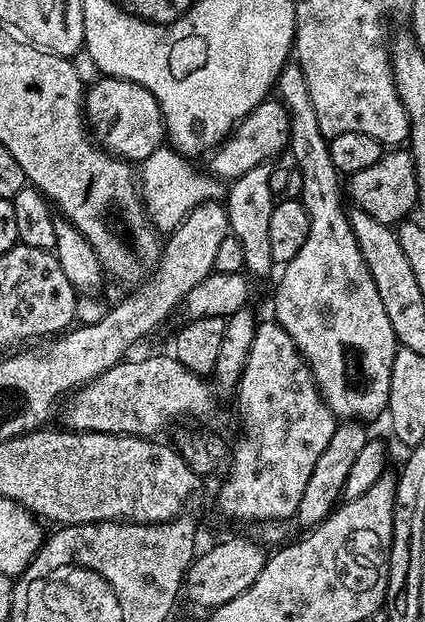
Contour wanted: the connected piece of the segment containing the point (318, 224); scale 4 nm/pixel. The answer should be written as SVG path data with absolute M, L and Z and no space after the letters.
M299 63L284 66L276 80L275 92L288 108L290 153L292 149L292 157L296 160L293 161L295 168L302 171L304 190L299 200L308 212L310 231L306 235L306 243L302 243L302 248L298 250L298 255L294 255L294 259L283 266L281 273L284 274L276 285L276 298L272 301L272 309L276 312L273 313L274 320L287 331L290 339L294 339L300 354L311 367L316 386L332 414L337 419L355 419L357 422L368 423L371 417L376 417L379 413L381 416L388 407L390 371L398 348L394 327L390 327L390 315L386 315L386 307L382 307L382 299L378 296L378 287L370 275L370 267L366 267L366 259L362 259L358 239L354 239L354 231L348 222L346 208L344 209L342 177L330 159L329 138L322 135L318 111L314 111L310 87Z

